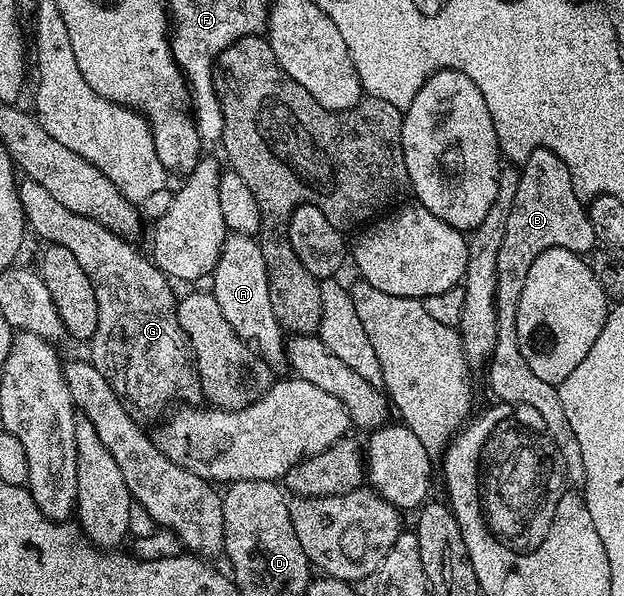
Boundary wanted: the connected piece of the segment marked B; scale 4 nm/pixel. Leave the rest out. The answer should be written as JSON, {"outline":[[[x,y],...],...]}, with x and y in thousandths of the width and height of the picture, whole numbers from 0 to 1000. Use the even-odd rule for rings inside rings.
{"outline":[[[862,247],[854,250],[851,262],[835,275],[829,331],[822,337],[822,351],[816,357],[816,378],[809,378],[809,404],[803,404],[803,418],[796,418],[796,492],[793,493],[796,572],[787,587],[785,602],[777,611],[777,624],[780,622],[780,643],[787,648],[788,659],[795,663],[792,668],[798,674],[821,680],[846,676],[870,701],[872,713],[869,711],[869,715],[873,718],[875,728],[881,730],[893,747],[899,767],[905,767],[905,787],[910,800],[917,810],[931,814],[941,805],[938,780],[931,773],[931,747],[925,747],[925,733],[912,713],[912,700],[905,700],[905,680],[899,680],[896,651],[880,639],[867,639],[867,633],[861,633],[861,626],[854,626],[854,619],[848,619],[841,599],[835,599],[829,565],[829,518],[835,505],[835,485],[841,485],[841,465],[848,465],[848,445],[854,445],[854,438],[861,438],[861,431],[867,431],[867,424],[873,424],[873,418],[881,414],[912,414],[917,421],[946,424],[955,419],[957,409],[942,349],[938,346],[936,336],[921,326],[918,297],[912,290],[905,270],[899,270],[899,263],[893,263],[893,257],[872,247]]]}

